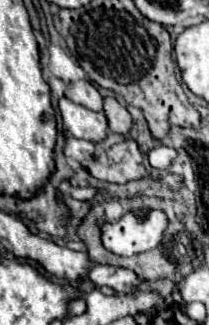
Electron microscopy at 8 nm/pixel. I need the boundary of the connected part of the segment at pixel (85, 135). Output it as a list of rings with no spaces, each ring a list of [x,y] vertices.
[[[67,98],[59,100],[59,110],[61,110],[63,126],[71,136],[89,142],[101,142],[109,136],[109,124],[103,112],[87,110],[79,104],[73,104]]]

